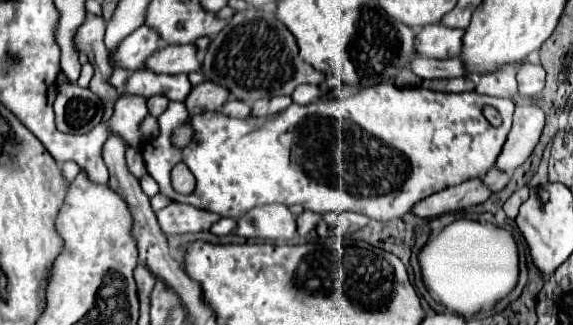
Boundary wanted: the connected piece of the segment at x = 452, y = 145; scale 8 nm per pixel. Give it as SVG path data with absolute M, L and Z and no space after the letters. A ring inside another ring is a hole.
M378 84L378 86L372 86L372 88L366 88L354 96L350 96L348 100L344 102L338 102L338 100L316 100L308 106L298 106L298 104L290 104L284 112L280 112L278 116L270 116L270 118L244 118L244 120L238 120L238 118L230 118L230 116L224 116L220 112L202 112L202 114L196 114L192 116L192 120L188 118L188 112L184 108L182 102L170 102L170 106L166 108L166 112L158 118L160 122L160 136L154 138L154 140L146 140L144 146L142 146L142 156L144 156L144 162L146 162L146 170L148 174L158 182L160 186L160 192L164 196L168 196L170 200L174 202L182 202L182 204L190 204L190 206L196 206L200 210L210 210L210 212L216 212L220 216L226 216L226 218L234 218L238 220L244 212L248 212L250 208L254 208L256 204L286 204L286 206L292 206L292 204L300 204L304 206L304 210L312 210L312 212L342 212L342 210L350 210L350 212L358 212L358 214L364 214L372 220L394 220L394 218L400 218L404 216L406 212L410 212L420 200L432 196L434 192L440 192L448 186L456 186L464 180L470 180L470 178L482 178L486 176L488 170L494 168L496 164L496 158L498 154L502 152L502 146L506 142L506 136L512 128L512 114L514 114L514 104L506 98L494 98L494 96L486 96L486 94L476 94L476 92L460 92L460 94L446 94L446 92L436 92L436 90L428 90L428 88L422 88L422 86L414 86L414 88L396 88L394 84ZM484 104L492 104L500 116L502 116L502 124L498 128L494 128L482 114L482 106ZM184 122L190 122L192 130L194 130L194 136L190 140L188 146L184 148L178 148L172 144L172 132L174 128L180 128L184 126ZM178 162L184 162L190 172L194 174L196 178L196 188L192 194L184 196L184 194L178 194L174 192L172 184L170 184L170 170L178 164Z

